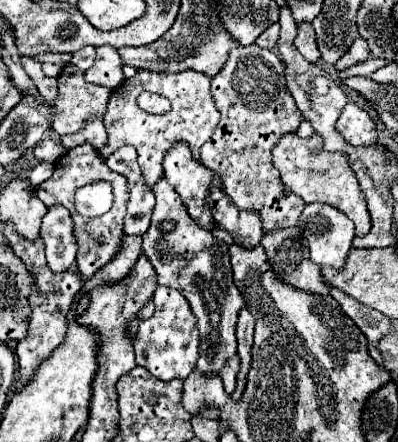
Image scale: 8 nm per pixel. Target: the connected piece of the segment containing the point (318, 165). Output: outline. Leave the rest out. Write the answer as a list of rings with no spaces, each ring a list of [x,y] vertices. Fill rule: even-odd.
[[[286,133],[280,143],[272,149],[274,167],[280,171],[282,183],[302,197],[306,203],[326,203],[342,213],[346,213],[352,223],[356,225],[356,235],[364,237],[370,231],[370,213],[366,209],[366,199],[358,187],[358,181],[352,173],[352,169],[346,163],[344,153],[330,153],[322,147],[322,137],[312,135],[308,139],[300,139],[296,133]]]

